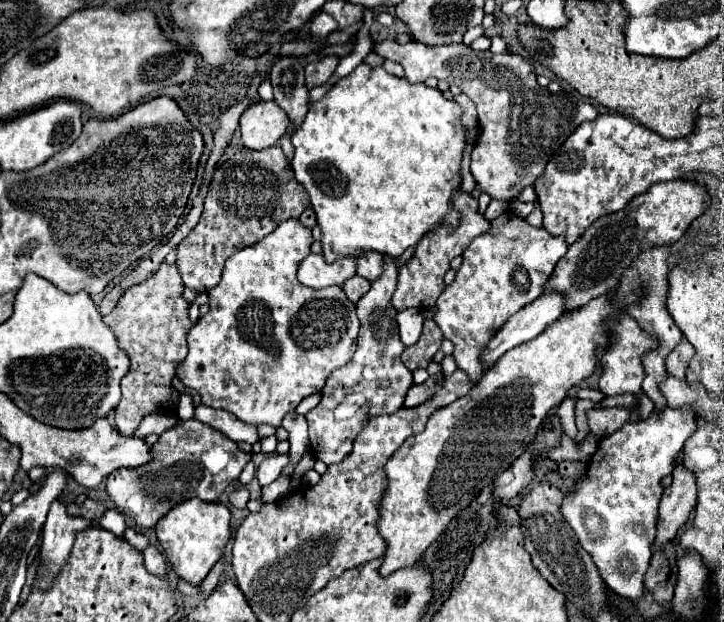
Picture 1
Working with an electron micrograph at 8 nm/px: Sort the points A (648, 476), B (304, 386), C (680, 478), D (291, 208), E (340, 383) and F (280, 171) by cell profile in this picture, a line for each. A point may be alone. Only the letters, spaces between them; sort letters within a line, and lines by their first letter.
A
B
C
D F
E

